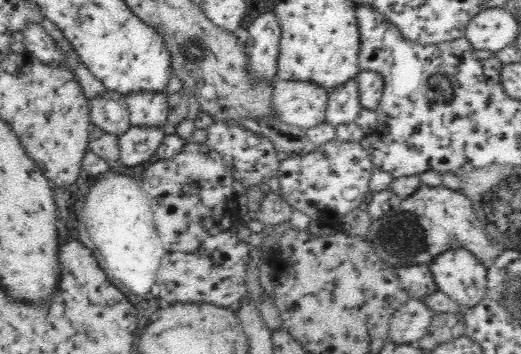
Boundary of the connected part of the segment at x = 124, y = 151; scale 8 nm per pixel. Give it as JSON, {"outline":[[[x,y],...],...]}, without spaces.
{"outline":[[[131,127],[128,131],[122,133],[118,137],[119,146],[119,160],[117,163],[118,168],[120,168],[120,162],[124,166],[136,166],[139,163],[146,165],[150,163],[154,157],[157,148],[160,146],[162,139],[165,137],[168,130],[152,129],[152,128],[136,128]]]}

